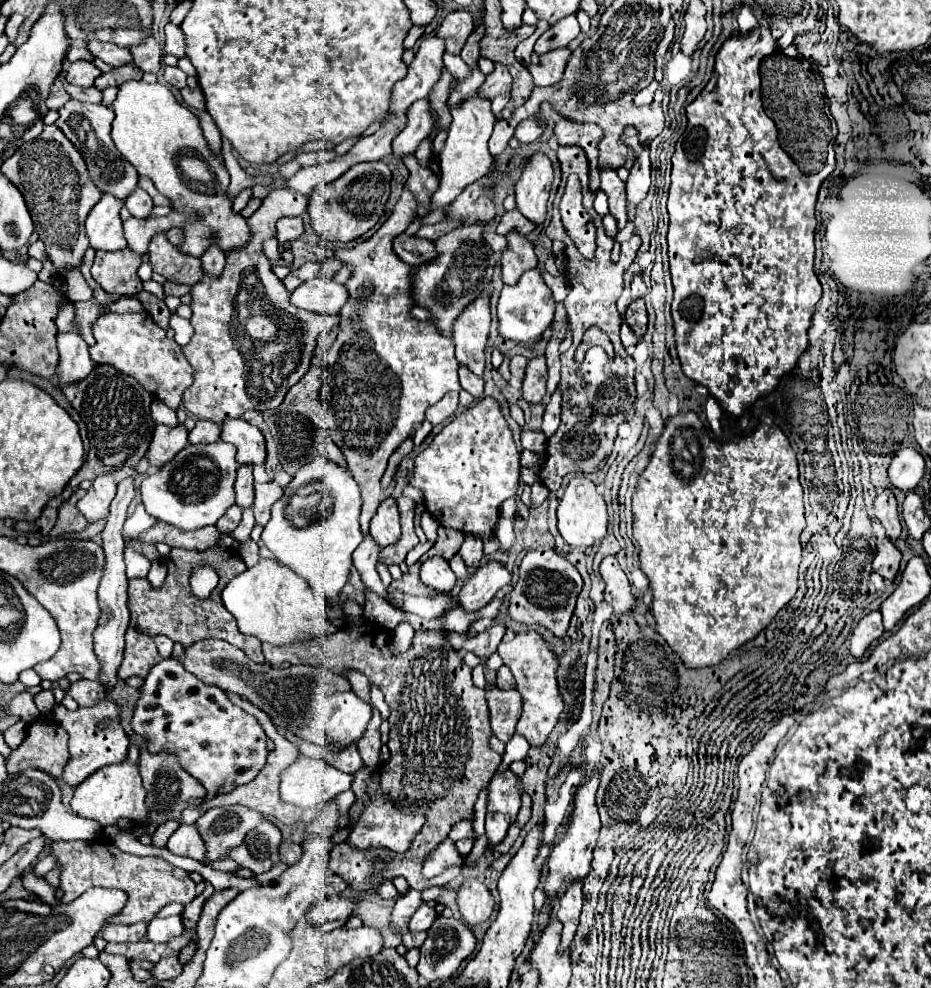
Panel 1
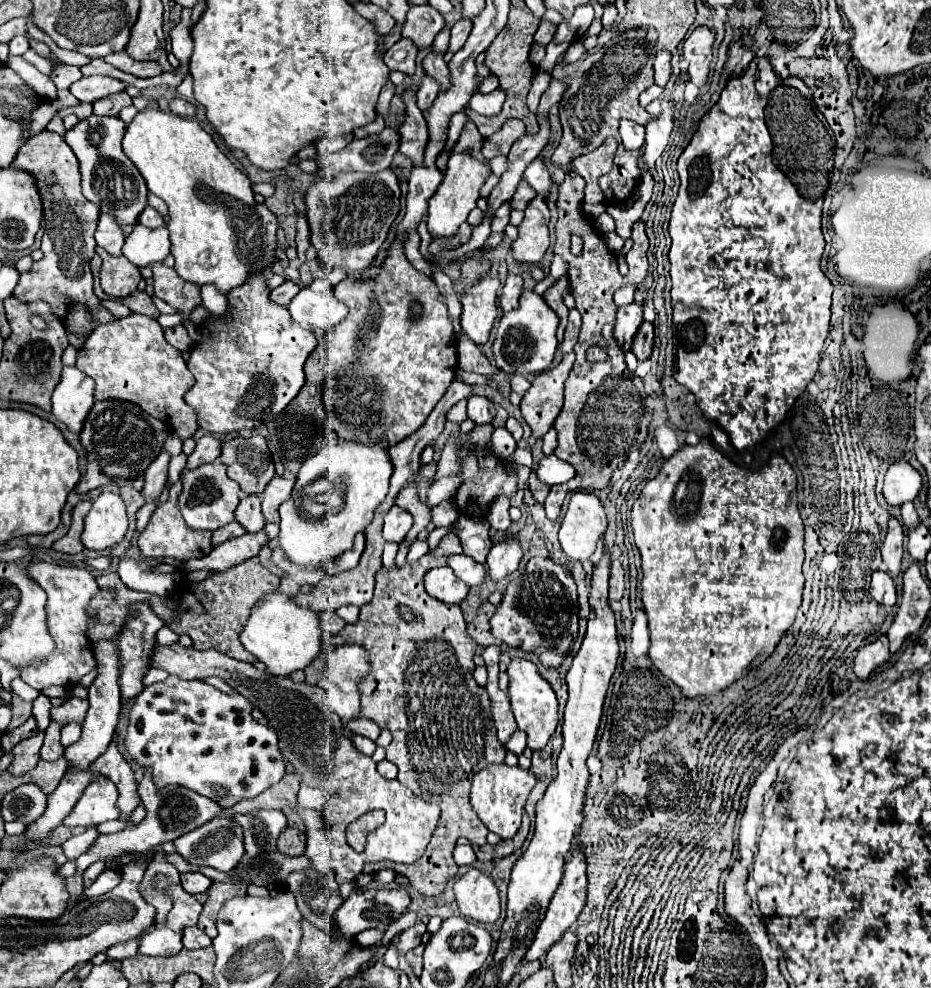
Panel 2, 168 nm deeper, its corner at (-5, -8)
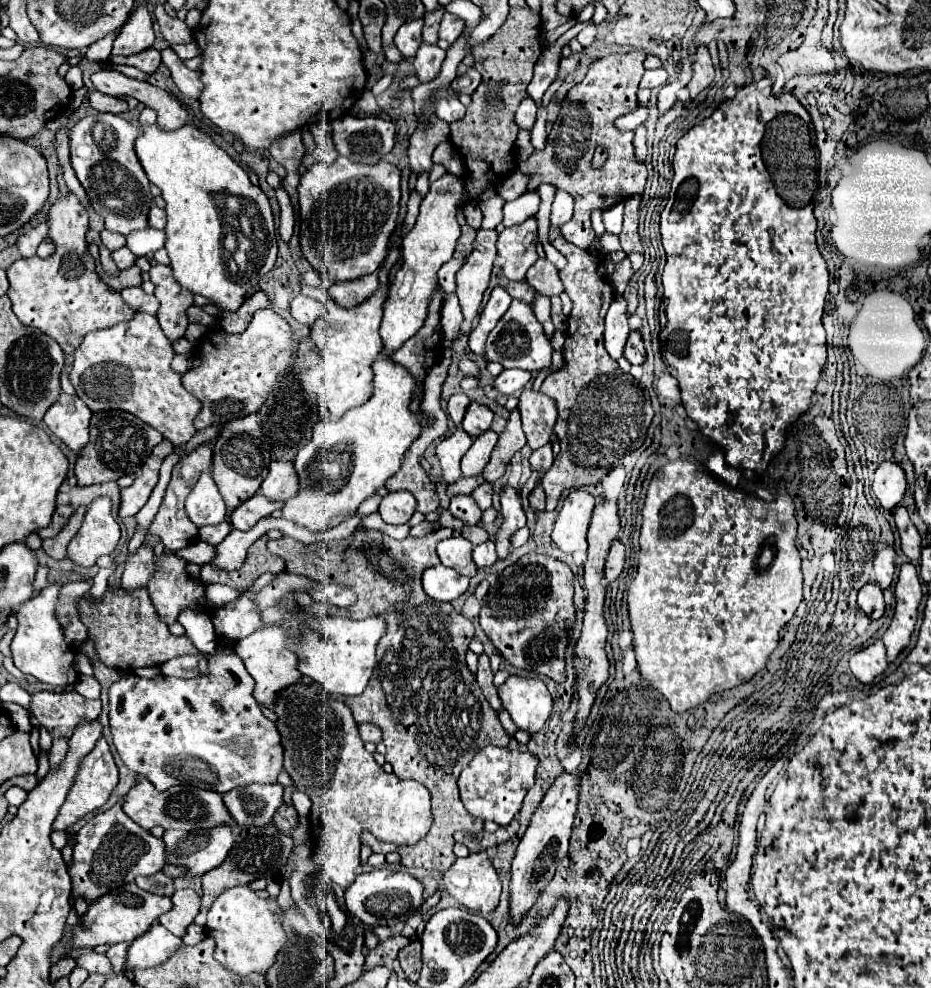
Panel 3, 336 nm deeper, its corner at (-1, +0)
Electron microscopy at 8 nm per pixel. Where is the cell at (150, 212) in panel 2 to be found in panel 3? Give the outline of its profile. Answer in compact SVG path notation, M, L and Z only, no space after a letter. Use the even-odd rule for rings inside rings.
M152 204L150 214L148 214L148 222L150 222L152 228L156 228L156 230L164 230L164 226L166 226L166 212L164 212L162 208L158 208L156 204Z

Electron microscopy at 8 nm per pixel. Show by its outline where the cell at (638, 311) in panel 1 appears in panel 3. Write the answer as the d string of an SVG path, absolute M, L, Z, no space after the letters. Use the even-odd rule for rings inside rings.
M632 332L628 336L626 348L624 348L624 356L630 364L642 364L646 360L646 350L644 350L644 342L642 336L638 332Z

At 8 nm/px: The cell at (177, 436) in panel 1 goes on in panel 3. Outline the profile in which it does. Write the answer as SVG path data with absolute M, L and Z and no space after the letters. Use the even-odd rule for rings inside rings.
M148 466L142 468L142 476L138 476L134 480L132 486L122 490L122 498L120 498L120 510L118 516L120 518L128 518L128 516L136 516L140 512L140 508L148 502L152 488L158 482L158 470L152 470Z

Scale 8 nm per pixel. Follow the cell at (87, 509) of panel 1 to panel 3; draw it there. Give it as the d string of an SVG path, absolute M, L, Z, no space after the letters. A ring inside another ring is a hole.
M106 496L96 498L86 512L84 524L68 546L66 558L82 568L90 568L104 554L110 554L120 540L120 526L112 518L112 502Z

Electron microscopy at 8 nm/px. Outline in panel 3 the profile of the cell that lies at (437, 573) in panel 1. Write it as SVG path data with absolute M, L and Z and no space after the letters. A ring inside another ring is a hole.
M442 564L428 568L422 576L424 592L430 598L442 600L442 602L452 602L458 596L462 596L468 590L468 582L470 582L470 578L466 578Z

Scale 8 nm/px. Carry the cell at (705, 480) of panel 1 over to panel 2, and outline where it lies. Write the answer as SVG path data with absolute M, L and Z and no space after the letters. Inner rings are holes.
M700 438L696 446L684 444L674 456L670 456L660 472L648 480L636 498L632 506L632 530L634 530L634 542L642 554L642 604L648 614L648 626L650 626L650 658L654 666L668 676L674 684L682 688L682 694L688 698L696 696L708 696L724 690L734 680L746 676L752 668L762 664L776 648L782 634L792 626L794 616L798 612L798 606L802 602L802 588L804 588L804 524L798 512L798 492L796 492L796 474L792 466L786 462L786 458L778 452L772 454L772 458L760 468L760 470L746 470L728 460L724 454L720 454L708 438Z

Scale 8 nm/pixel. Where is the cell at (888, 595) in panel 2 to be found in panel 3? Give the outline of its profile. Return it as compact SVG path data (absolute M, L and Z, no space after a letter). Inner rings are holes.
M866 584L864 588L860 588L860 592L858 592L858 608L870 620L878 620L884 614L882 590L878 590L878 586L874 586L874 584Z

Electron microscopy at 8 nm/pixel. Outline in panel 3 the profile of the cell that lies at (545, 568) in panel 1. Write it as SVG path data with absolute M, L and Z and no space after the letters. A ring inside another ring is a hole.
M526 554L508 566L484 596L480 626L496 650L514 668L534 670L562 684L566 680L566 648L572 638L576 610L572 604L574 586L568 564L544 554Z

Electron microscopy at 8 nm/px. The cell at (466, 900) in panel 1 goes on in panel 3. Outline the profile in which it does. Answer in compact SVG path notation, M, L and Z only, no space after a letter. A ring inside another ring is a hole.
M486 852L456 858L442 880L450 896L472 912L488 914L498 906L502 884Z

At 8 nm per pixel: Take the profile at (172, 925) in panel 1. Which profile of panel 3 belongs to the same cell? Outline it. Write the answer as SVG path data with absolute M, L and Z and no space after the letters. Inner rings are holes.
M154 922L154 926L150 926L146 934L130 942L124 972L136 970L136 968L146 970L166 962L180 948L180 944L182 944L182 938L174 936L160 922Z

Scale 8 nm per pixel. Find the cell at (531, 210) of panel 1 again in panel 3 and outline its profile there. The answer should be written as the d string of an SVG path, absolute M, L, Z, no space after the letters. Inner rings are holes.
M528 218L526 222L504 228L498 236L498 256L504 258L502 274L508 280L522 282L526 278L526 270L538 260L536 254L536 240L538 240L538 228L536 218Z

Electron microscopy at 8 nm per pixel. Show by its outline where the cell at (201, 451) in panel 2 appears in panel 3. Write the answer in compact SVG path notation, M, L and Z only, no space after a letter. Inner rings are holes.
M202 446L202 448L196 448L194 452L182 456L180 462L172 470L172 480L166 488L160 510L158 510L158 514L156 514L156 518L150 526L150 534L160 536L160 540L166 544L166 548L170 548L172 552L176 552L180 548L186 548L186 546L190 546L198 540L198 528L194 526L194 522L190 522L190 518L186 514L186 508L184 508L184 502L186 502L186 496L190 494L192 486L200 478L200 474L208 472L210 466L212 466L212 450L210 450L210 446Z

